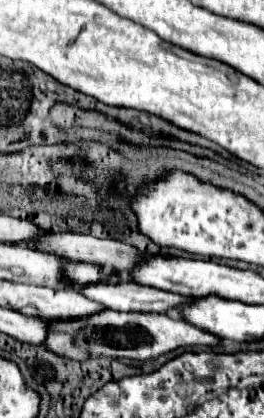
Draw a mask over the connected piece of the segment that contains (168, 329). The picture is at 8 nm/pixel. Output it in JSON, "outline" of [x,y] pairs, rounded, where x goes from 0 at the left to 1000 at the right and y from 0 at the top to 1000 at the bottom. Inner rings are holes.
{"outline":[[[379,742],[341,761],[288,766],[174,766],[189,780],[189,809],[167,833],[235,847],[265,861],[341,861],[341,856],[485,856],[485,861],[568,861],[682,828],[811,828],[826,809],[697,770],[659,766],[629,751],[523,751],[523,746],[439,746]]]}

